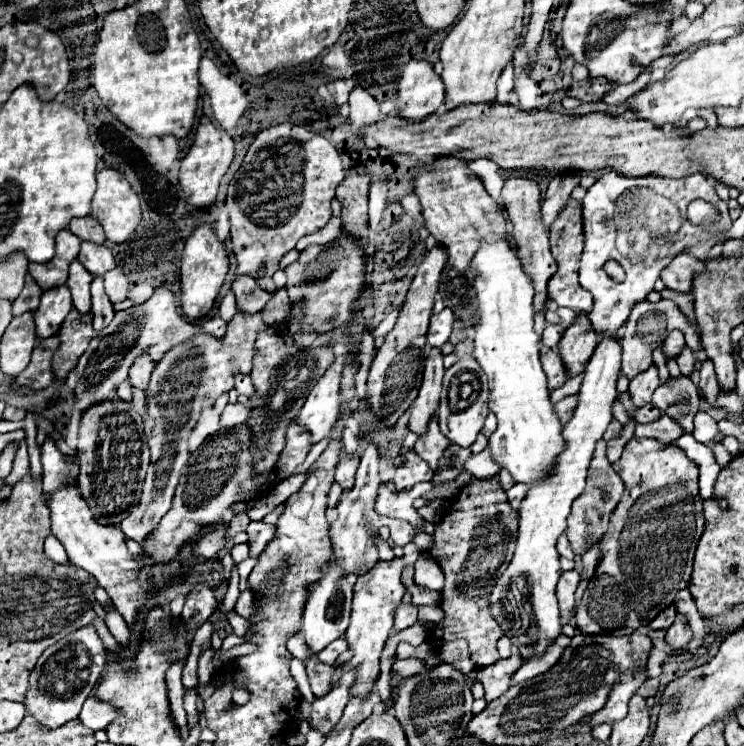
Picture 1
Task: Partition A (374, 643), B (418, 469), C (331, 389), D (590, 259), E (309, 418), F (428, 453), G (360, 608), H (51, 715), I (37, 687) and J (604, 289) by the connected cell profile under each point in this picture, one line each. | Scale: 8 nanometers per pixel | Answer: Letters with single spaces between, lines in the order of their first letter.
A G
B
C E
D J
F
H I

